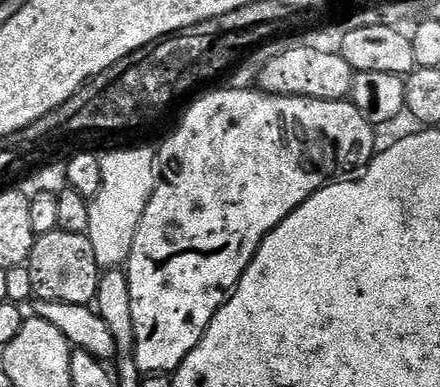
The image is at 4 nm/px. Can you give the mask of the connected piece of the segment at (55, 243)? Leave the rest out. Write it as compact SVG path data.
M56 230L36 236L26 265L29 278L33 278L35 300L94 305L101 269L95 253L95 242L90 235Z

